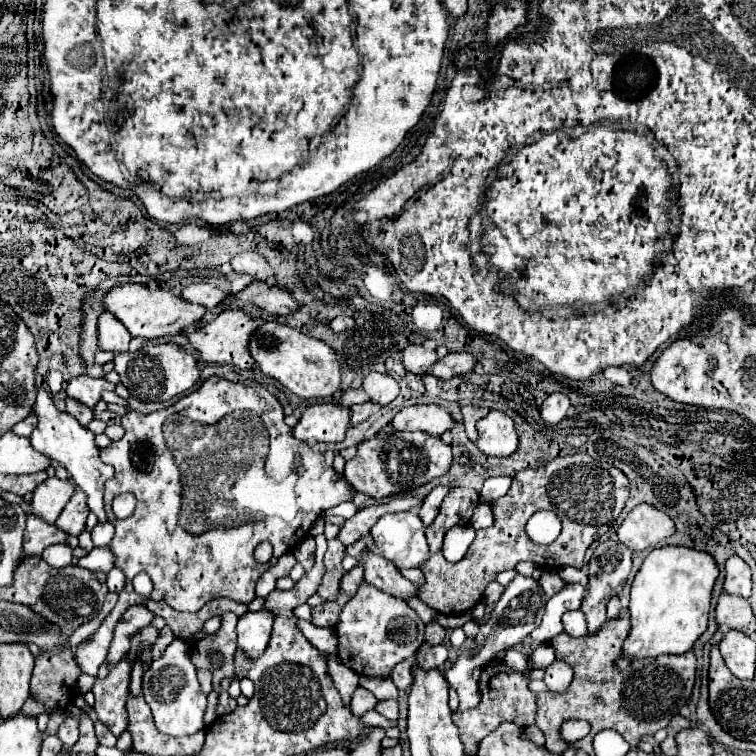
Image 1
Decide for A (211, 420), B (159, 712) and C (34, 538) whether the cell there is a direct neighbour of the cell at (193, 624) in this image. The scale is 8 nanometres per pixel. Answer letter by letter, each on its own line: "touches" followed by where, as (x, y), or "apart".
A: touches (178, 609)
B: touches (181, 638)
C: apart

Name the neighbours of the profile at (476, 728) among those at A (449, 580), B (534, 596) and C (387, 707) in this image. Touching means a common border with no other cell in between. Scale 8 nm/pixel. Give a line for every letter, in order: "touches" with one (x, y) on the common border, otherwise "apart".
A: apart
B: touches (479, 700)
C: apart

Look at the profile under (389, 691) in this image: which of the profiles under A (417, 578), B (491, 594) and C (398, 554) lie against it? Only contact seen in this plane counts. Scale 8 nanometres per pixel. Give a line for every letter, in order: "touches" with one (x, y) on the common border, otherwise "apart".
A: apart
B: apart
C: apart

